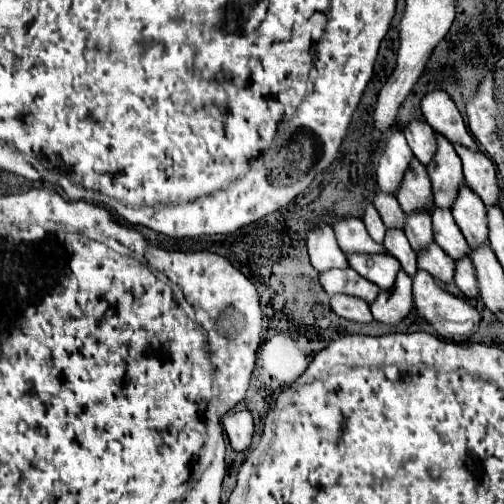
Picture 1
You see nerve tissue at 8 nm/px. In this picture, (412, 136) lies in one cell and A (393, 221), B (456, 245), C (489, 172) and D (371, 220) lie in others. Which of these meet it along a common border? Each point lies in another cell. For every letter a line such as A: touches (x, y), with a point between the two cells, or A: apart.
A: apart
B: apart
C: apart
D: apart

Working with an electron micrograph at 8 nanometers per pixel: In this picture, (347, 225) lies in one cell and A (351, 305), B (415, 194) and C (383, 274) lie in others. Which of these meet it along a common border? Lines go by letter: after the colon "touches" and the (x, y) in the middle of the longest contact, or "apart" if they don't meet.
A: apart
B: apart
C: touches (366, 253)

